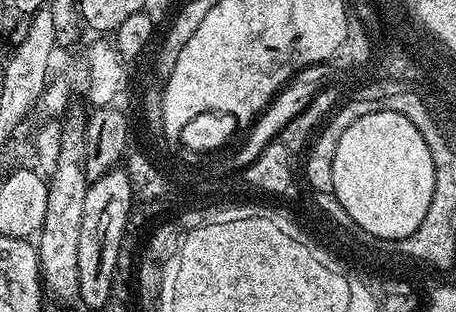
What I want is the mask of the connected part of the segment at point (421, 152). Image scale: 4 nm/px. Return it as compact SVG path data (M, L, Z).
M387 107L373 108L370 115L362 115L362 119L350 123L342 139L338 139L338 147L332 156L330 185L331 181L331 192L358 227L384 240L402 240L416 230L422 219L426 219L426 211L430 211L430 203L436 194L432 147L422 131L418 131L418 127L406 119L406 115L390 111Z

